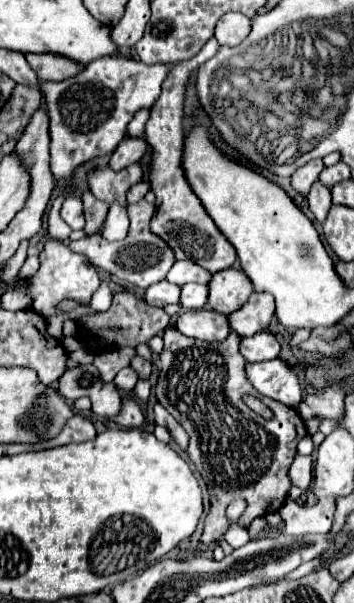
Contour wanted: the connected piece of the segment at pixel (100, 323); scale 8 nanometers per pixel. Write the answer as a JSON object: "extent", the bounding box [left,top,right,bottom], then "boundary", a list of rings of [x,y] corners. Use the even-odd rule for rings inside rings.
{"extent":[79,289,169,349],"boundary":[[[121,289],[113,293],[113,303],[109,311],[95,313],[95,315],[83,315],[79,317],[79,325],[85,329],[87,339],[99,345],[101,349],[107,347],[137,347],[141,343],[147,343],[153,335],[163,333],[169,327],[169,315],[163,309],[149,307],[143,299],[137,299],[133,293]]]}

